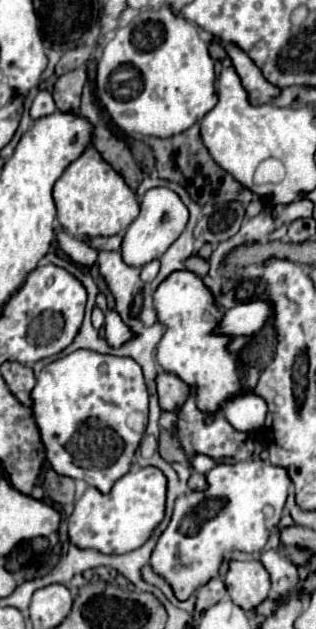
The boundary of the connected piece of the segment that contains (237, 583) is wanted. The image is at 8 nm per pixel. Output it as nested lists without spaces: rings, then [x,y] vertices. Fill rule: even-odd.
[[[232,559],[224,583],[232,601],[248,613],[254,613],[254,607],[260,605],[270,591],[270,575],[256,559]]]

